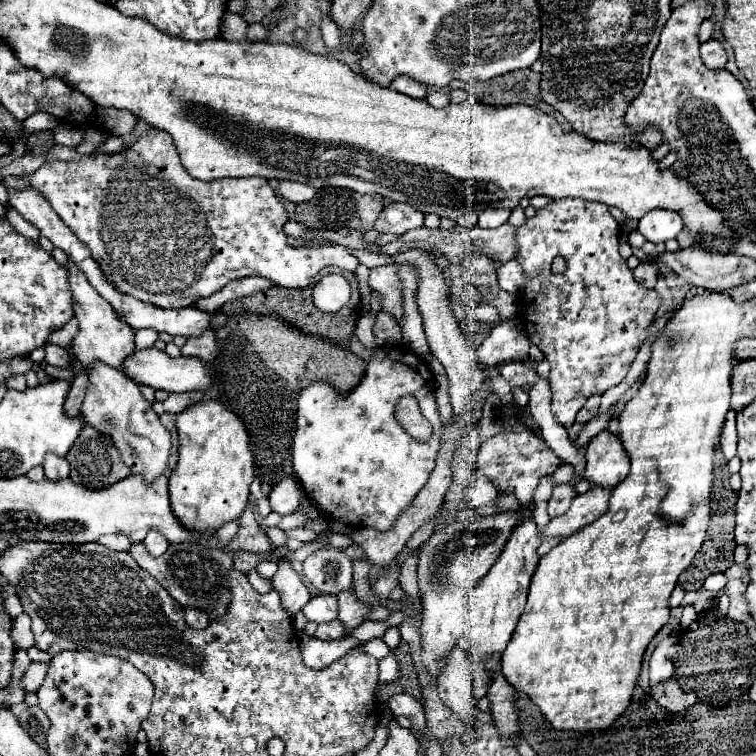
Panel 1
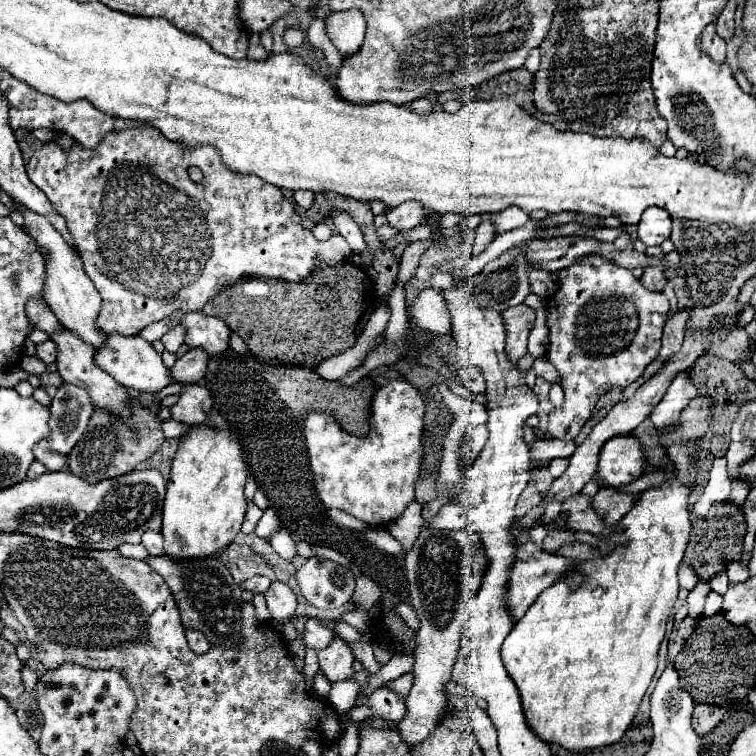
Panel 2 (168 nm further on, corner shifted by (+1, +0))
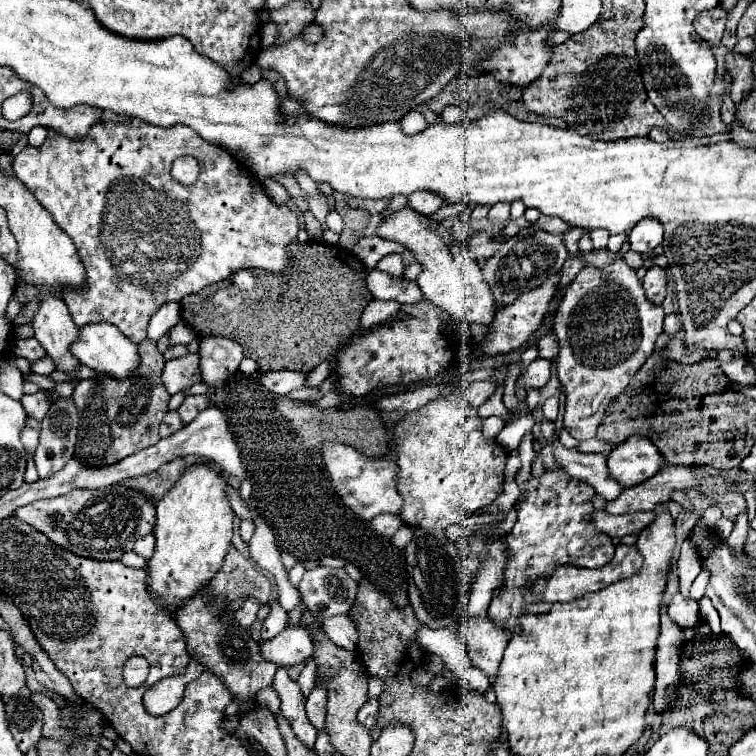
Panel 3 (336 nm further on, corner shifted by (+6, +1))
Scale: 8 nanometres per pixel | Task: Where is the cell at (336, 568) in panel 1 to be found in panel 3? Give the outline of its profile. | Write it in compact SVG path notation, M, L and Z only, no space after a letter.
M317 566L307 570L299 582L303 604L319 620L351 610L357 596L357 582L345 570Z

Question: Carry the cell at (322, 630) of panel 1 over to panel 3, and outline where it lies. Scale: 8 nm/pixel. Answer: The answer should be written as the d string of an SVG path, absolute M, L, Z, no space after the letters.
M287 626L273 640L261 642L261 652L277 666L293 666L313 656L313 640L307 628Z

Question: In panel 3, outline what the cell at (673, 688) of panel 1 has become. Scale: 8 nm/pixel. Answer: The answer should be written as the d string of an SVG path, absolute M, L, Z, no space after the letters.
M727 690L723 706L713 702L713 714L703 718L707 744L735 744L747 728L755 726L755 702L737 690Z

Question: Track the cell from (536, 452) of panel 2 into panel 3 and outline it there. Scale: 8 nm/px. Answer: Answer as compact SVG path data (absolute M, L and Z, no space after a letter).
M591 438L591 440L581 440L579 442L579 450L581 452L609 452L613 448L611 442L603 442L599 438Z

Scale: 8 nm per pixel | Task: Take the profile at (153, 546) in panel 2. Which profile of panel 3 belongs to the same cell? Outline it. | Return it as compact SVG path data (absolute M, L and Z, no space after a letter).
M147 534L147 536L143 536L143 538L139 538L137 542L135 542L135 548L133 548L139 556L143 556L143 558L151 558L153 556L153 552L155 552L155 536L153 534Z

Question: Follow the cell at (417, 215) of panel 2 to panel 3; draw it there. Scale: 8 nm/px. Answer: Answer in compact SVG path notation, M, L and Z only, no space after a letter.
M415 192L415 194L407 196L407 208L415 210L423 216L431 216L441 206L443 206L443 200L439 200L439 196L431 196L431 192Z

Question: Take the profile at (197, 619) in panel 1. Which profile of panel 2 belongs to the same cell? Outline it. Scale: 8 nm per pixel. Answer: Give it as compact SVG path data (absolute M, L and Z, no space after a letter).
M186 629L186 637L188 637L188 645L196 655L204 655L210 649L210 643L206 641L206 637L196 631L196 629Z

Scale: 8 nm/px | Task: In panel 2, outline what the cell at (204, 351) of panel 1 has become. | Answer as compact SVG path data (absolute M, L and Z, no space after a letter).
M190 349L186 355L176 359L172 373L176 383L192 385L206 375L206 369L208 369L208 355L204 353L204 349Z

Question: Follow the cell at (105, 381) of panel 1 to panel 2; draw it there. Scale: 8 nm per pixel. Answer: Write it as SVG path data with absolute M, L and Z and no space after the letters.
M62 329L58 333L54 333L50 337L56 347L58 347L58 359L56 359L56 365L58 365L58 373L60 377L64 379L64 383L70 383L70 385L78 385L82 389L86 389L92 397L92 403L96 407L102 407L106 411L114 411L118 413L124 421L130 417L130 407L128 407L128 393L126 389L114 381L108 373L104 373L96 363L94 363L94 353L96 349L92 345L88 345L86 341L80 341L80 337L76 337L76 333L72 333L70 329Z

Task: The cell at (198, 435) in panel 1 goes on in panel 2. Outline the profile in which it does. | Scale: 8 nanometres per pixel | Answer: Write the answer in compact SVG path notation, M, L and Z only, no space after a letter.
M190 427L188 435L180 441L180 449L174 457L168 491L164 499L162 535L164 553L174 561L214 557L228 547L240 533L240 525L246 513L246 463L242 449L232 441L230 431L210 427Z

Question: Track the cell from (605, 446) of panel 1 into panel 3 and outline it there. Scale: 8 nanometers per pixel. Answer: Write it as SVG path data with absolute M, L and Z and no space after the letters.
M631 436L617 444L607 456L607 468L613 480L623 488L641 484L661 468L661 454L645 436Z

